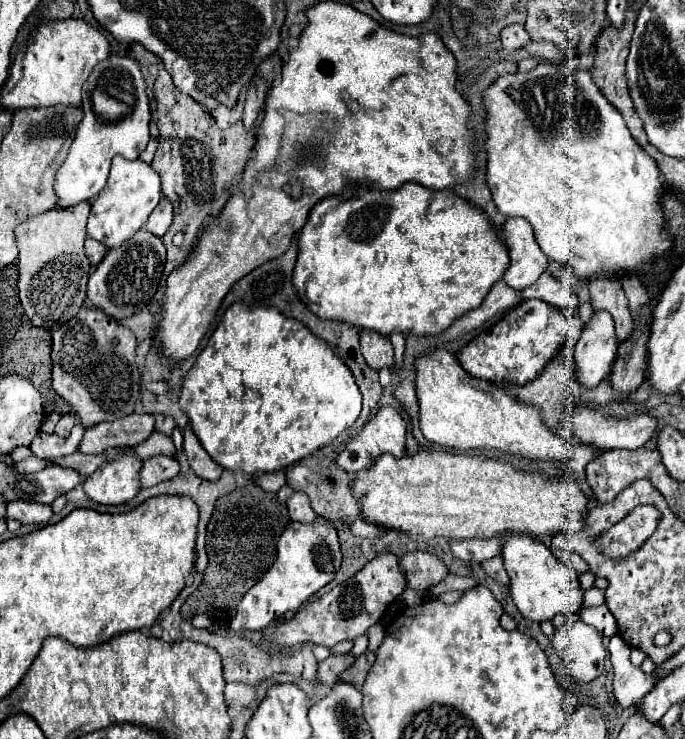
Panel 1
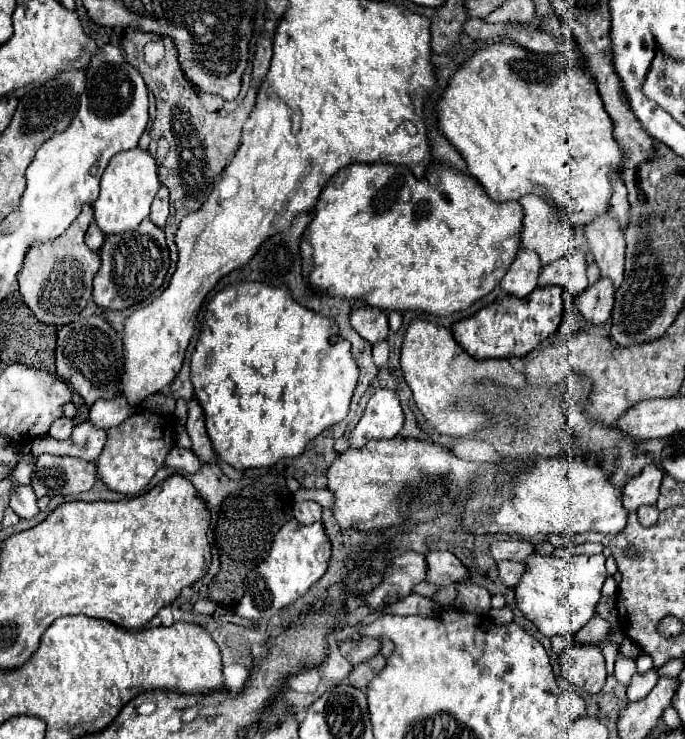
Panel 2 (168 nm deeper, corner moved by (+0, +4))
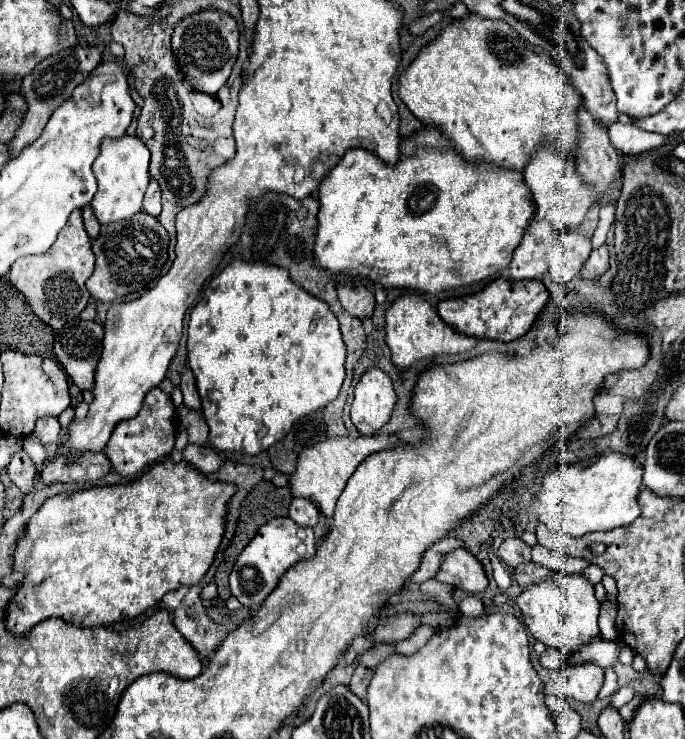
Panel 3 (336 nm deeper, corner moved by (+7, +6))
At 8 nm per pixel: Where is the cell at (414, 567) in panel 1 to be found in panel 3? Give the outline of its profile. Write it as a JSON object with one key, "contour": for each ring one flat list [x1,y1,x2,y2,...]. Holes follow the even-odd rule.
{"contour":[[457,548,447,554,439,574,435,576,439,582,461,588,469,594,479,594,489,586,483,564,465,548]]}

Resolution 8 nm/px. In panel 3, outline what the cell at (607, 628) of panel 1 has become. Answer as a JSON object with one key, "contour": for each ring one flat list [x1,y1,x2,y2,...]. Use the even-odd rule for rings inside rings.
{"contour":[[547,648,547,650,539,656,539,664,541,664,545,670,555,672,555,670,559,670,559,668,563,666,563,660,565,660,565,658,567,658,567,656,561,656,559,650]]}

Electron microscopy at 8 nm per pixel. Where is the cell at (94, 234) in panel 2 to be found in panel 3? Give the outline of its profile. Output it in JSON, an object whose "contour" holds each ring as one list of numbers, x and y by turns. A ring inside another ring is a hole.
{"contour":[[85,206,85,208,83,208,83,222,85,222,87,234,89,234,91,238,97,238,97,234,99,234,99,222,95,220,91,206]]}

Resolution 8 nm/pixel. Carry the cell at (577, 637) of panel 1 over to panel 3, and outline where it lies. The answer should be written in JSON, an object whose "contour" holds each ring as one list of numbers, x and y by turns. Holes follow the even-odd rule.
{"contour":[[581,664,573,668,563,668,555,674,555,686,563,696,575,698,579,702,593,702,603,686,603,668,597,664]]}

